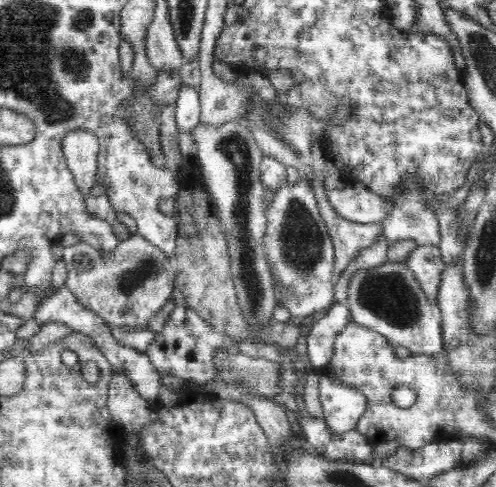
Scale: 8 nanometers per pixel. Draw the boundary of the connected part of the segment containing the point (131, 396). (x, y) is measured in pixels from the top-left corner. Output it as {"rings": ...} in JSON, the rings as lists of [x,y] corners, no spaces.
{"rings":[[[114,371],[109,385],[107,409],[112,416],[113,423],[117,423],[124,432],[136,435],[144,426],[154,424],[158,420],[155,412],[146,400],[136,391],[134,385],[126,375]]]}

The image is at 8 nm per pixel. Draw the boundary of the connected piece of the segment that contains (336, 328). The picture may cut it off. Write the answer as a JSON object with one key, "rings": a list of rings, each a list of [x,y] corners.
{"rings":[[[334,302],[317,317],[307,336],[307,358],[311,369],[326,368],[333,358],[335,338],[350,322],[351,314],[346,302]]]}

